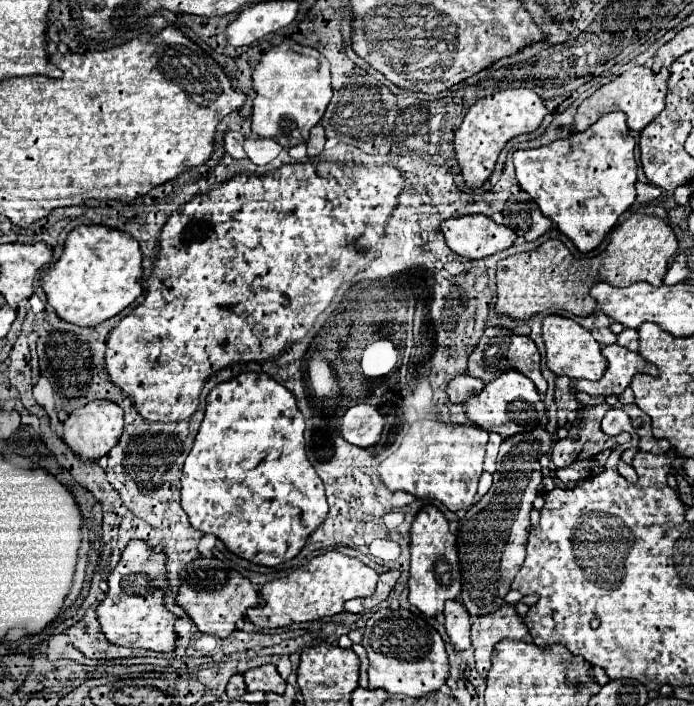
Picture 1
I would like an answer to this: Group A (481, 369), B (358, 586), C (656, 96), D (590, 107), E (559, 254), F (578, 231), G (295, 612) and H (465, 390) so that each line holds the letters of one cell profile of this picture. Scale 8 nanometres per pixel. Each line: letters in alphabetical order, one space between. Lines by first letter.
A
B G
C D
E
F
H

